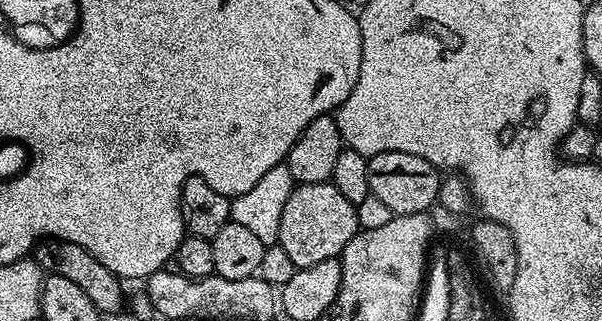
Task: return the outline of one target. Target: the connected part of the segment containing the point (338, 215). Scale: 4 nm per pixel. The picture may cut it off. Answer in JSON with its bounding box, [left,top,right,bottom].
[277,183,360,269]

